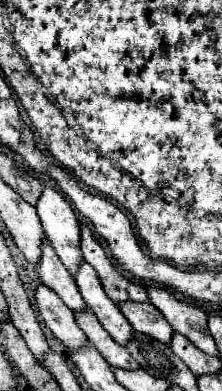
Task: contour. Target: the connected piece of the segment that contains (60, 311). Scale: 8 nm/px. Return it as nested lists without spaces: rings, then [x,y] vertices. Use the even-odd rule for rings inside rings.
[[[41,285],[37,287],[35,293],[35,301],[39,307],[39,313],[43,315],[45,325],[53,331],[53,335],[69,349],[69,351],[77,351],[83,345],[89,345],[87,335],[83,335],[83,331],[79,329],[73,311],[59,299],[59,295],[55,291],[51,291],[49,287]]]

